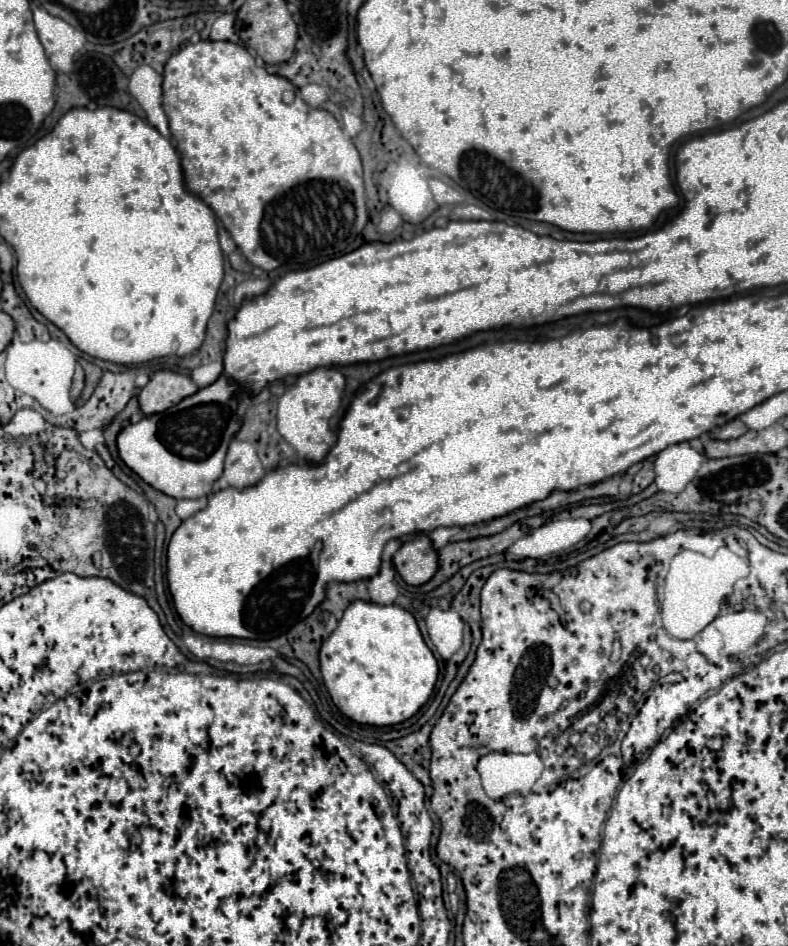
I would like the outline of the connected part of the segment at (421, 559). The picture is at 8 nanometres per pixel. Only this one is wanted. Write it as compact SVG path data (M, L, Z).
M421 534L419 538L405 542L393 556L393 566L401 578L411 586L421 586L437 572L437 550L431 540Z

